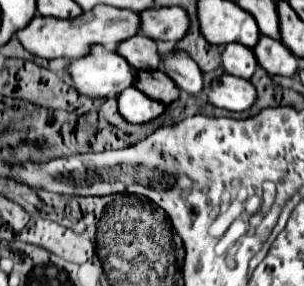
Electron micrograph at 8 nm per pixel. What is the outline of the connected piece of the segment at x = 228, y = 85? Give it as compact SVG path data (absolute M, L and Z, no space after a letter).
M224 73L212 83L208 101L228 111L248 111L256 103L256 89L250 81Z

